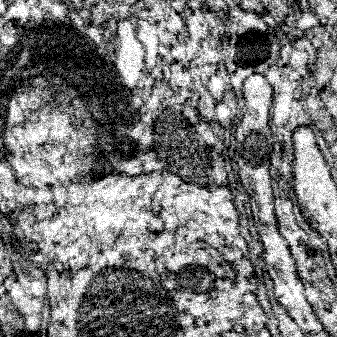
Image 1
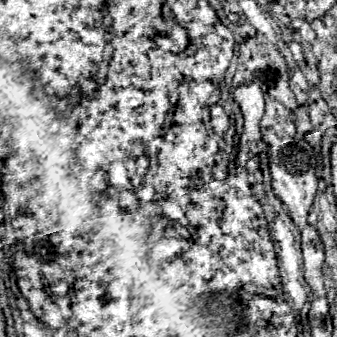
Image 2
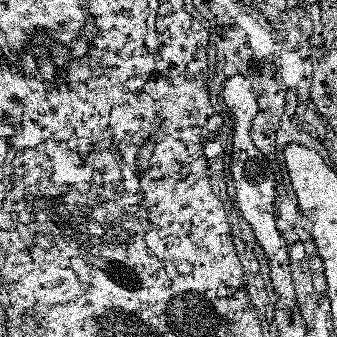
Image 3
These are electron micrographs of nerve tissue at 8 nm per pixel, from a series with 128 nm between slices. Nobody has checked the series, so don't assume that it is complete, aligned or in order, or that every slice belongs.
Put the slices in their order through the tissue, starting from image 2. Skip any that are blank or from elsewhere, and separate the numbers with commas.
2, 3, 1

